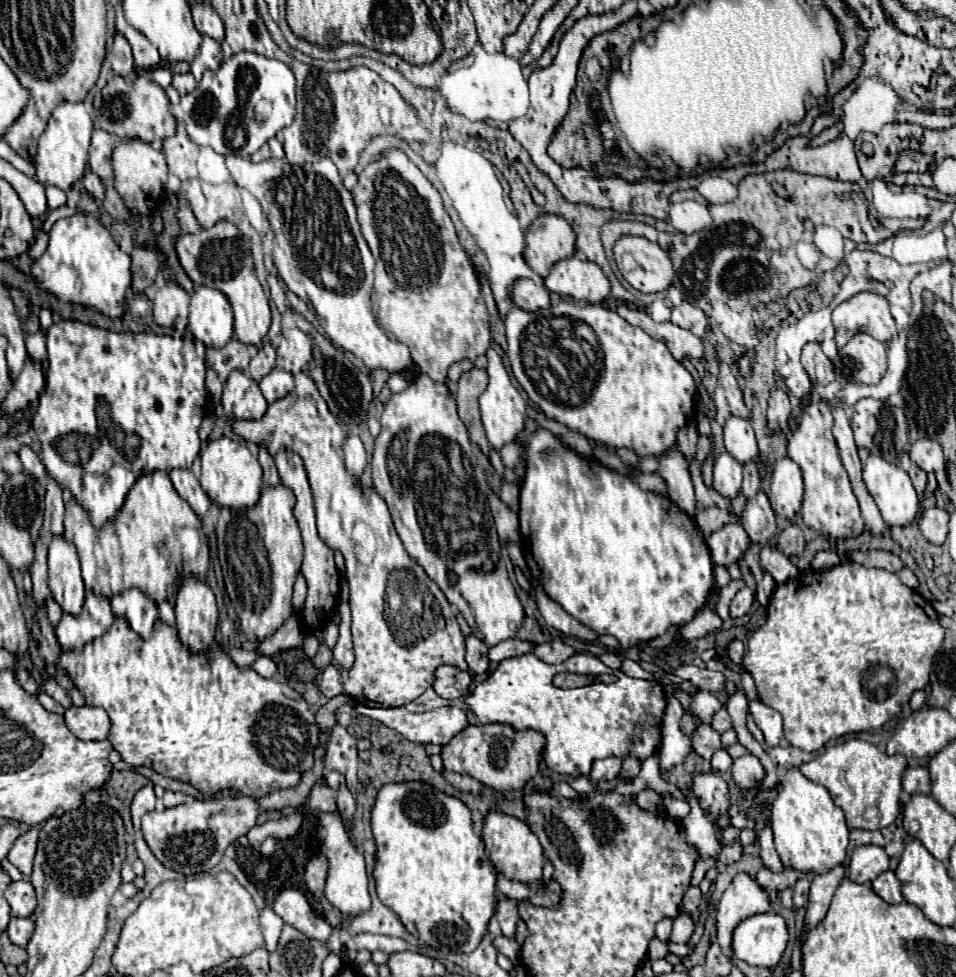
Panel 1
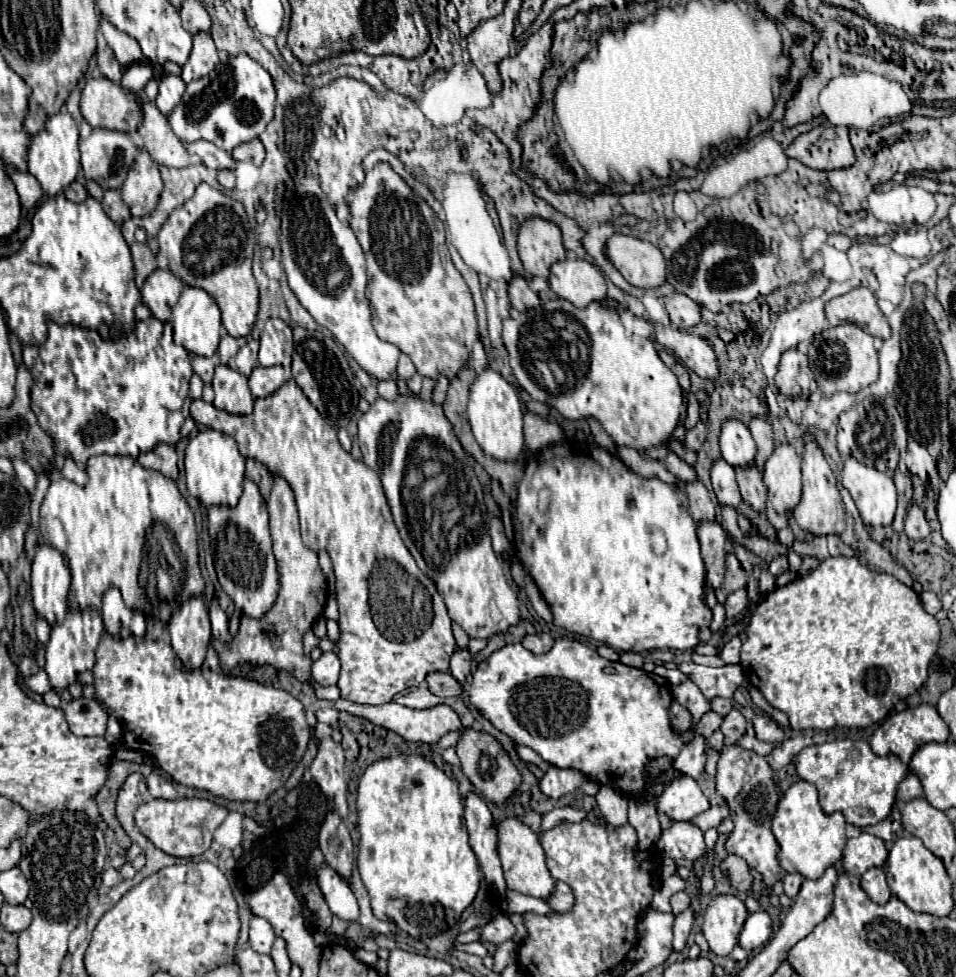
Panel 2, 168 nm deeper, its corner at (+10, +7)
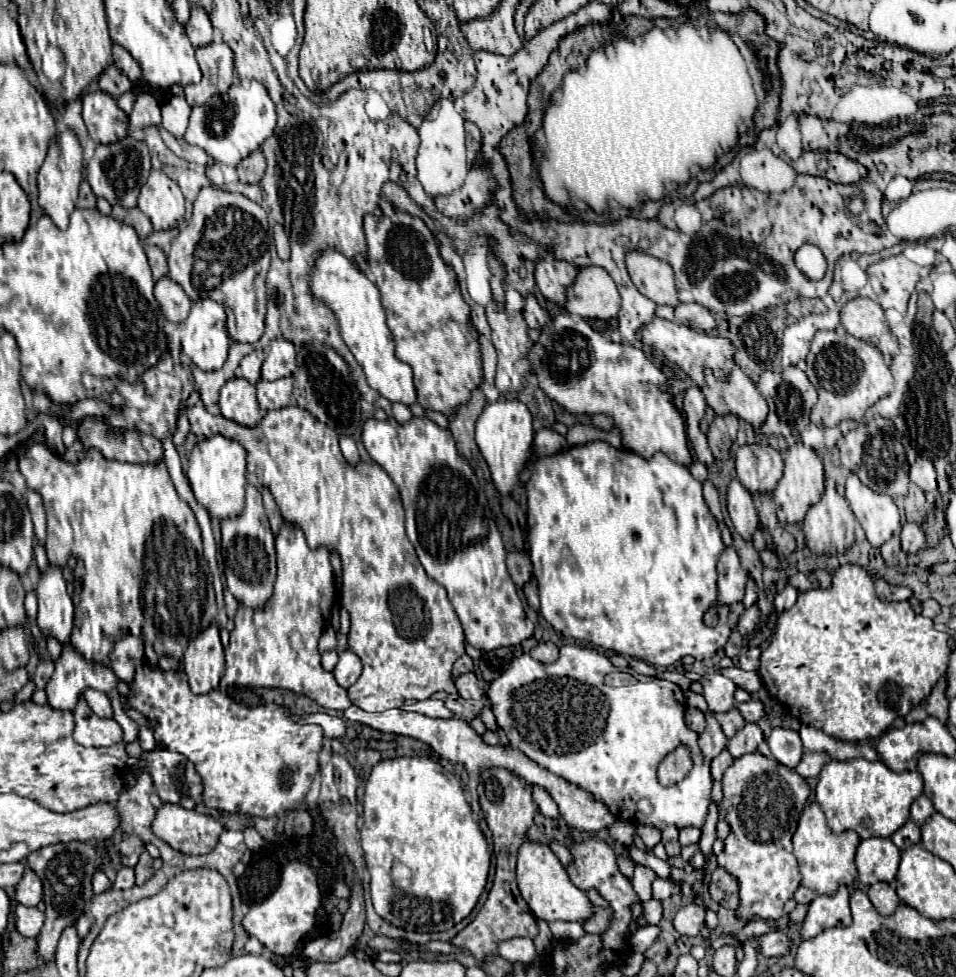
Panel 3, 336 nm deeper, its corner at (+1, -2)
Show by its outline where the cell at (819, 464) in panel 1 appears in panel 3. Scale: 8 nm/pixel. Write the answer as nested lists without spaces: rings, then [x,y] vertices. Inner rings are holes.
[[[826,483],[824,495],[820,497],[820,501],[816,505],[812,505],[808,509],[806,519],[802,523],[808,549],[814,555],[836,555],[836,553],[850,549],[854,543],[854,525],[856,525],[856,517],[850,509],[848,501],[838,493],[836,485],[832,485],[832,483]]]

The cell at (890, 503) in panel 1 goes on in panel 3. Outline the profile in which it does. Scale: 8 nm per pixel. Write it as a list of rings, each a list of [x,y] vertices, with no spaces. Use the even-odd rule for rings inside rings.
[[[858,475],[848,477],[844,497],[866,531],[866,539],[874,547],[884,545],[892,533],[900,529],[900,509],[894,499],[890,495],[872,491],[868,485],[860,483]]]

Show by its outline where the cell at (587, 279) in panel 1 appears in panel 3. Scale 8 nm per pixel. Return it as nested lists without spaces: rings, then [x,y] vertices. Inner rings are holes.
[[[584,267],[566,289],[566,311],[584,319],[612,319],[618,315],[620,295],[602,267]]]

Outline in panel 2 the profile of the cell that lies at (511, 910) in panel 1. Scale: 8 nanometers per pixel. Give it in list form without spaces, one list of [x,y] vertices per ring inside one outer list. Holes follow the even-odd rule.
[[[501,914],[499,918],[491,920],[489,924],[485,924],[481,928],[481,942],[493,942],[493,944],[503,944],[507,940],[511,940],[515,934],[515,926],[511,924],[507,914]]]

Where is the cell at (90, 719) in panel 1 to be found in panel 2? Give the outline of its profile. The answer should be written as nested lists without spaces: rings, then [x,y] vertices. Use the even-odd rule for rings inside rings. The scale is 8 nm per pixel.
[[[71,700],[63,708],[69,728],[75,736],[103,736],[107,712],[95,700]]]

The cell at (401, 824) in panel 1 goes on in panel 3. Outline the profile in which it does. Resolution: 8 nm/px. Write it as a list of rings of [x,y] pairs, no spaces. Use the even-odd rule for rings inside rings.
[[[400,757],[378,763],[366,783],[362,815],[362,849],[370,871],[374,911],[388,923],[416,933],[448,931],[466,919],[486,889],[490,853],[486,839],[464,799],[462,785],[430,757]]]

